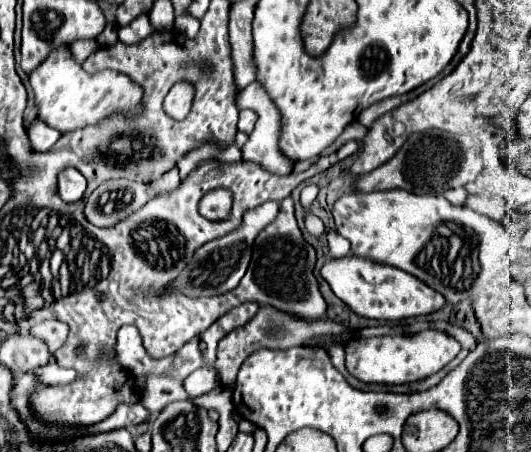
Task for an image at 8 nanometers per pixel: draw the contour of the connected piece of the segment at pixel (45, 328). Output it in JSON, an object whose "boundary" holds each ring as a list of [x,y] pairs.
{"boundary":[[[46,320],[46,322],[32,326],[30,334],[36,338],[42,338],[44,344],[48,344],[48,352],[54,354],[64,344],[66,334],[68,334],[68,326],[62,322],[56,322],[56,320]]]}

